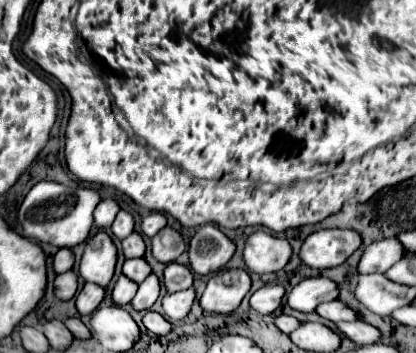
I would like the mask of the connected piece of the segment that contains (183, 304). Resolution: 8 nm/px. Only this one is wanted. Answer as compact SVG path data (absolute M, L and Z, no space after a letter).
M194 288L180 290L176 294L166 294L162 298L162 314L168 320L182 320L190 312L192 302L194 302Z

